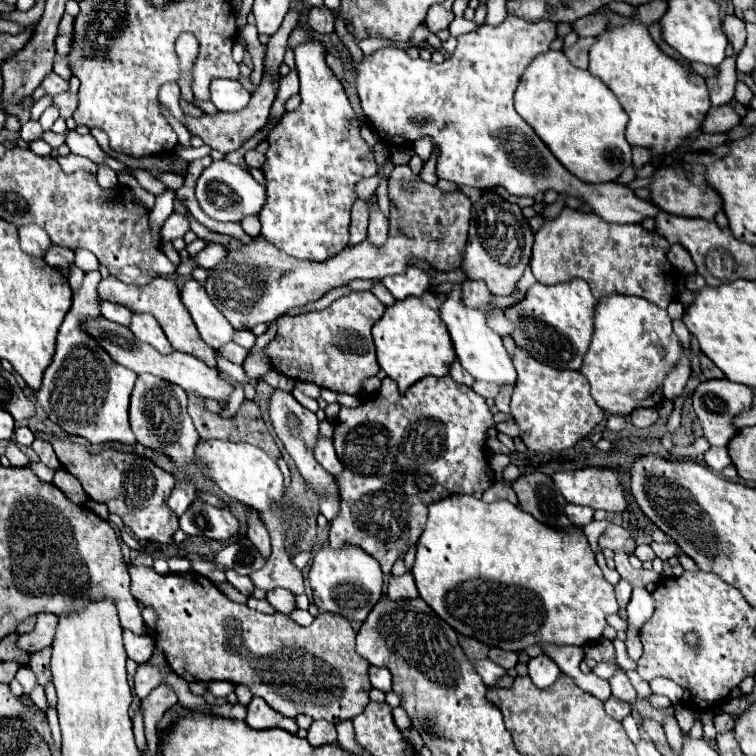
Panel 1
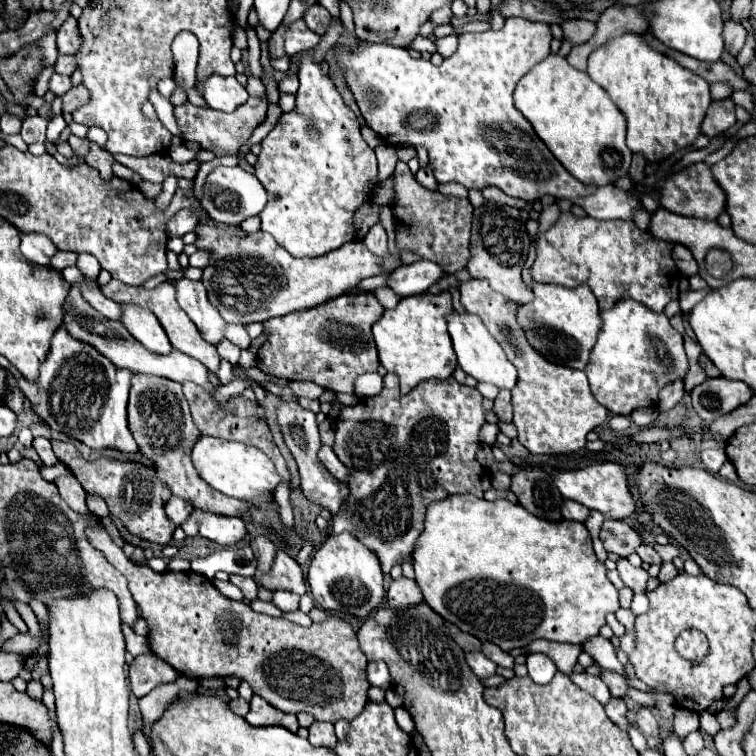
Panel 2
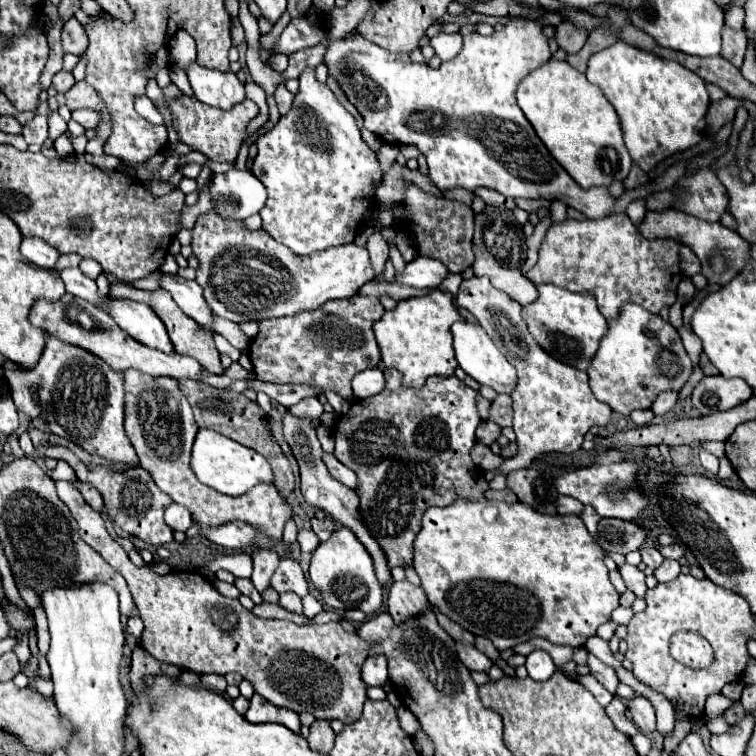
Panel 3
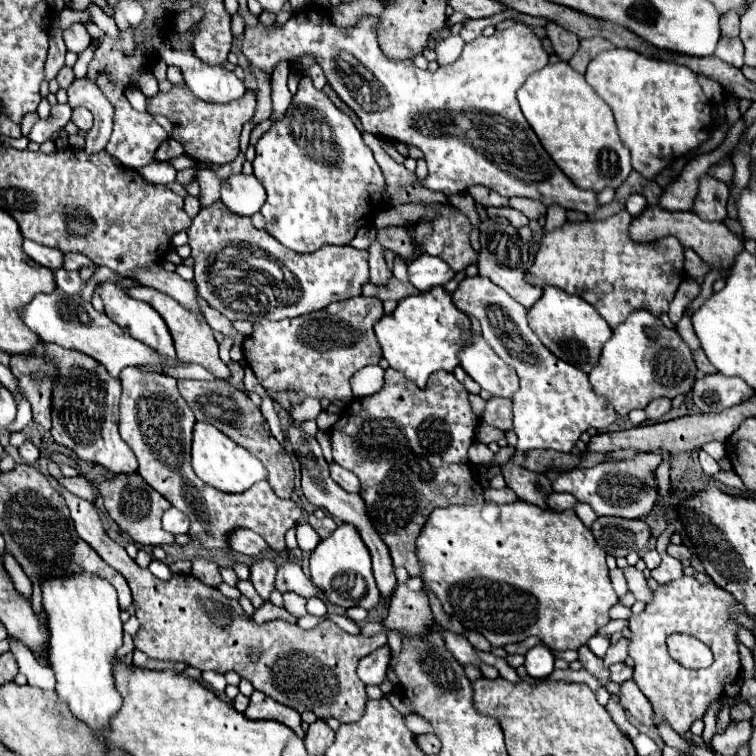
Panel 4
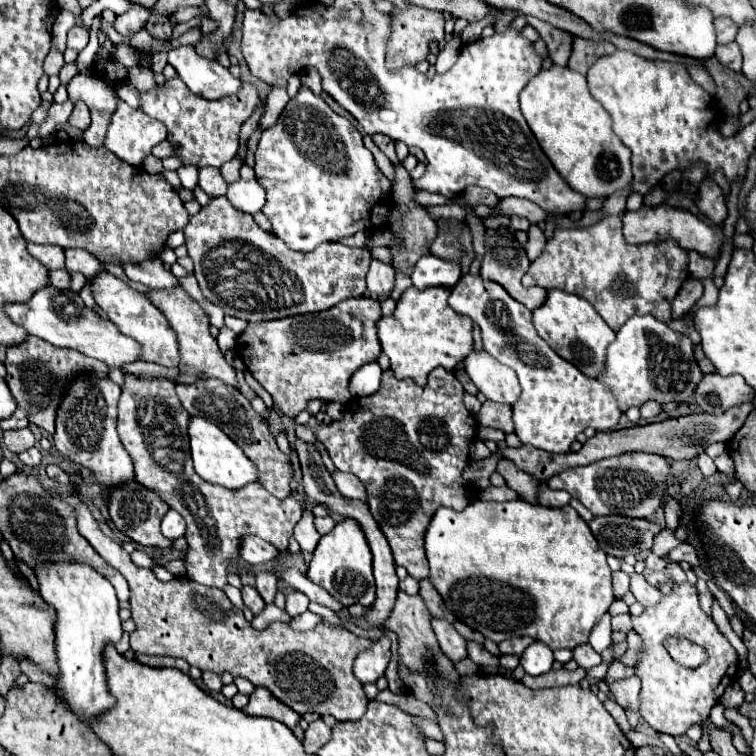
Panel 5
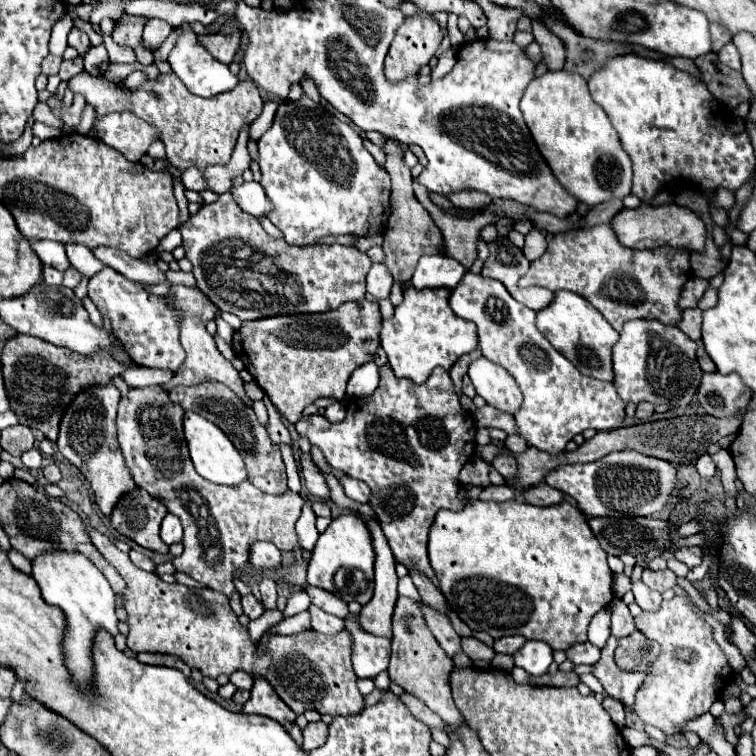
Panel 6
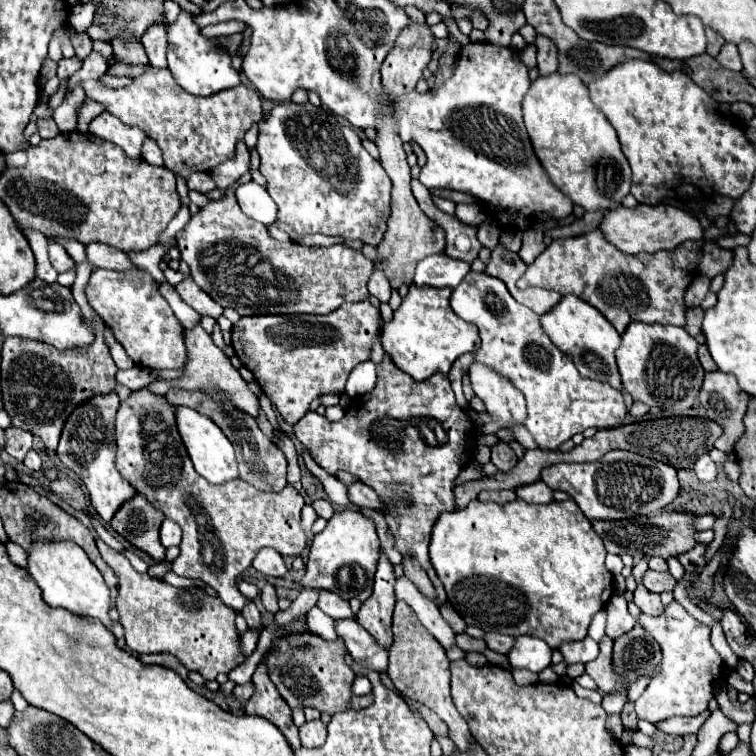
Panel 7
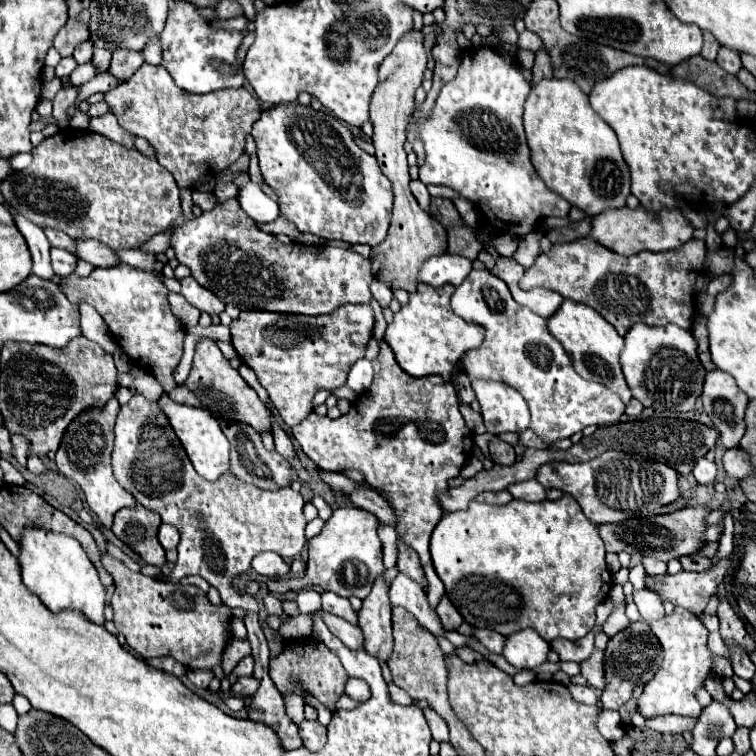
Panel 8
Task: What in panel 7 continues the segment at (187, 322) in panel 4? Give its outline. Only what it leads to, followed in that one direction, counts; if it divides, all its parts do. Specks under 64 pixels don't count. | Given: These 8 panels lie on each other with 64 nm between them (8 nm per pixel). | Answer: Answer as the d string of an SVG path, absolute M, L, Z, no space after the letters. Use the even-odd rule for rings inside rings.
M192 278L180 282L180 284L176 286L176 292L178 292L180 298L182 298L190 308L194 308L200 316L212 316L212 318L216 318L216 316L220 316L222 310L224 310L224 308L222 308L220 304L216 304L204 290L200 290L200 288L194 284ZM194 326L194 328L188 328L184 332L184 344L186 344L186 350L188 350L188 362L184 366L184 374L178 378L178 380L172 380L172 382L152 382L148 386L150 392L154 394L166 394L170 388L184 388L184 390L206 390L208 394L216 394L216 392L226 392L228 398L244 412L252 414L256 418L258 414L258 398L248 390L246 382L242 380L242 376L238 374L238 370L230 364L228 356L212 342L210 334L202 328L202 326Z

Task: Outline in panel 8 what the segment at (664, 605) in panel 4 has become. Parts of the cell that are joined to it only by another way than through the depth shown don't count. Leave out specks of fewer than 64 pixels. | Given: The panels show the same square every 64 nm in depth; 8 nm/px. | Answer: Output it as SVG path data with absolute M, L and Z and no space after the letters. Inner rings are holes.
M674 608L672 614L662 620L648 622L650 630L656 634L664 650L664 662L658 674L644 686L642 696L638 698L638 712L644 718L680 714L680 716L698 716L702 704L696 698L696 692L704 688L708 674L714 668L714 654L708 650L708 630L690 610Z

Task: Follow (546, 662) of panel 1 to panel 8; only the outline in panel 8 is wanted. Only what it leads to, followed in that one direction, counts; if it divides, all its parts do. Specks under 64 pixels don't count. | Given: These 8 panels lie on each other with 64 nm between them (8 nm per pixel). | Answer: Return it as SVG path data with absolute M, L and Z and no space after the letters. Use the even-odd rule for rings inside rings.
M520 630L516 634L506 636L506 646L504 646L504 658L518 670L534 670L542 666L548 660L550 644L544 642L536 630Z

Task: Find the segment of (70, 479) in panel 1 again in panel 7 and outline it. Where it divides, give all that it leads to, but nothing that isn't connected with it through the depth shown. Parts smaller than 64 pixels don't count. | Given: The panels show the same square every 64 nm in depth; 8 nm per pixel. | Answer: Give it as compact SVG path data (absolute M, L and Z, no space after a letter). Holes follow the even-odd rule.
M96 538L96 544L104 562L108 562L120 580L116 608L130 650L138 654L174 654L188 670L200 672L206 680L216 680L218 674L228 674L246 662L240 632L234 624L236 614L220 602L220 596L210 596L202 588L174 588L164 580L140 574L124 554L112 550L102 538ZM290 634L284 638L276 638L272 650L266 656L266 666L270 670L272 682L278 686L280 696L286 704L296 708L316 708L318 712L326 712L330 716L352 710L352 682L356 678L354 670L346 664L346 646L342 638L324 640L318 634Z

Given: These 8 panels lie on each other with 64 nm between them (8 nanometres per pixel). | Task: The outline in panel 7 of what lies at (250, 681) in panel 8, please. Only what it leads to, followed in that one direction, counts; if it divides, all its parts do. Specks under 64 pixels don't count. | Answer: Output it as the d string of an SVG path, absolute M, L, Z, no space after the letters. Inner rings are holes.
M250 682L250 684L244 684L244 686L236 686L232 694L234 694L234 698L236 698L236 700L240 700L240 702L244 704L244 702L248 702L248 700L250 700L250 696L254 694L254 684Z

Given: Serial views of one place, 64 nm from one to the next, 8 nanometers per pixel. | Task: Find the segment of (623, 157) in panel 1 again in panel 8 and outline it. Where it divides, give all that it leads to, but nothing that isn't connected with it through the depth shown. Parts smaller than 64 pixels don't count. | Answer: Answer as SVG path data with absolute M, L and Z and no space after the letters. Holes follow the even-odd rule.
M544 78L544 82L534 84L524 106L524 130L532 154L532 164L550 190L566 198L572 206L584 210L588 216L598 216L606 208L624 206L630 194L630 170L622 158L618 138L614 130L592 110L588 94L584 94L576 82L568 82L566 78Z

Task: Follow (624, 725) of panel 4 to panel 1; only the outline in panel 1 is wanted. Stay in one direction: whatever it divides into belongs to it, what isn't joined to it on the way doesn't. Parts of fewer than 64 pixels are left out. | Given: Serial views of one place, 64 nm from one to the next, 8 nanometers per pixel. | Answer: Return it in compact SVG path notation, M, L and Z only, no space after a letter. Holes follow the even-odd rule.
M610 696L610 698L604 702L604 706L606 706L606 712L608 712L612 718L620 720L620 722L622 722L630 712L632 712L632 708L630 708L628 704L620 702L620 700L614 698L614 696Z

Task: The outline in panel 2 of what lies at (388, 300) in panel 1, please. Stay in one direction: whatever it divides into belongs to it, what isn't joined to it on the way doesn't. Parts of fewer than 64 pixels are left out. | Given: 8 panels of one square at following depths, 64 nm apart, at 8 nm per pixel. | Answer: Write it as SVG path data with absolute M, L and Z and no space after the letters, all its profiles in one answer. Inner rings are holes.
M388 286L376 288L376 290L374 290L374 296L378 298L378 302L380 302L384 308L394 308L394 306L398 304L398 300L400 300Z

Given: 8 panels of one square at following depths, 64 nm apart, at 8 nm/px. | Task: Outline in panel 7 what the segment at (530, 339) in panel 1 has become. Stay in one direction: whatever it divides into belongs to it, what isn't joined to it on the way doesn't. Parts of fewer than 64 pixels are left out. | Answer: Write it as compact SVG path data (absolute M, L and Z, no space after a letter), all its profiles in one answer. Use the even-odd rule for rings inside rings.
M568 294L568 296L562 296L560 302L552 310L548 310L546 314L540 316L540 324L542 324L544 332L548 334L548 338L568 358L572 358L572 362L576 364L576 368L582 376L600 380L600 382L608 382L610 386L614 386L618 390L620 374L616 368L614 350L620 346L620 334L616 332L616 328L612 328L612 324L594 306Z

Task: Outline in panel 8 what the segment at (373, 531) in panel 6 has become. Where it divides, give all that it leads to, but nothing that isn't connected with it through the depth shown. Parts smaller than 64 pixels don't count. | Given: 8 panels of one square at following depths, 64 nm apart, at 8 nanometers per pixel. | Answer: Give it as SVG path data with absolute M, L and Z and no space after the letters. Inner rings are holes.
M384 572L376 578L370 596L364 600L358 612L358 626L364 630L364 646L370 656L378 660L388 660L392 654L392 604L388 602L390 586L384 580Z

